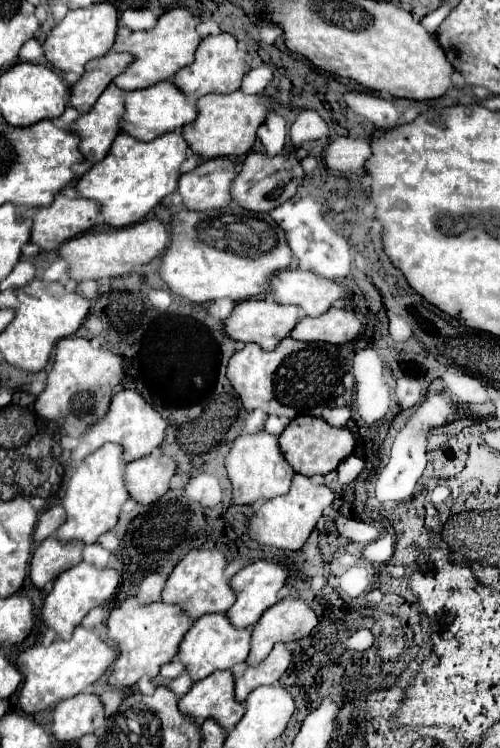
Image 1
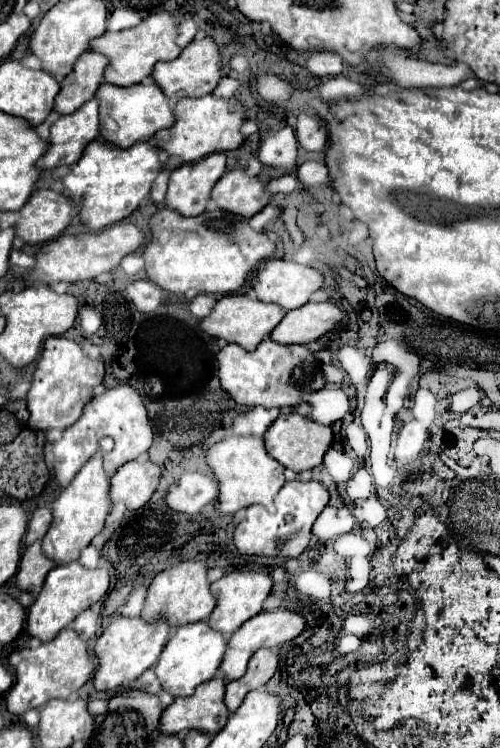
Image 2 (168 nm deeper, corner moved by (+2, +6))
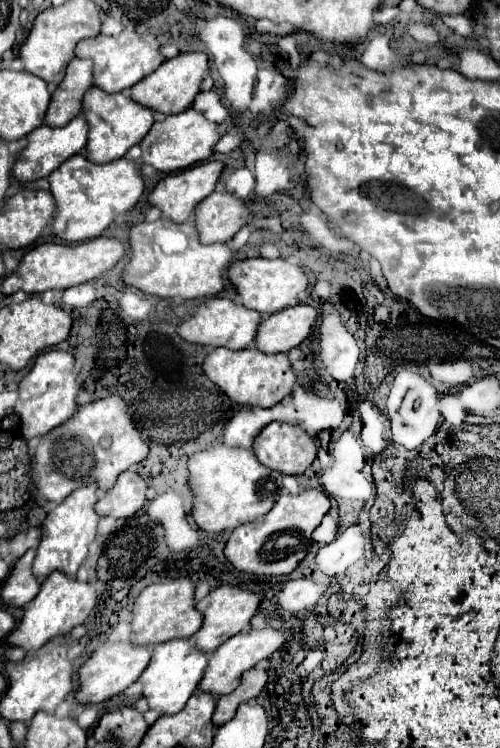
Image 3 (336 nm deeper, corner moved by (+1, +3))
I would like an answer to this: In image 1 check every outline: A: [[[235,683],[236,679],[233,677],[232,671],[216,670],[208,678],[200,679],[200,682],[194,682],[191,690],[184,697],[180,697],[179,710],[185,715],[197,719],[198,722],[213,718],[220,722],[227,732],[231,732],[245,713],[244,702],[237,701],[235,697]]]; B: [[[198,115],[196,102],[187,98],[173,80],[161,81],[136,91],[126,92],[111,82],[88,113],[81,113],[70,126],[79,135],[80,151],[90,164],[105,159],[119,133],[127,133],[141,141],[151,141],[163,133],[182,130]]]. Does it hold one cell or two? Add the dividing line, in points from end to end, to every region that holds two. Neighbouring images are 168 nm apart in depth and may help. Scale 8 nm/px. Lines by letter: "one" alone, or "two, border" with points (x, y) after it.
A: one
B: two, border (125, 91), (124, 115), (120, 119), (120, 129), (122, 131)

